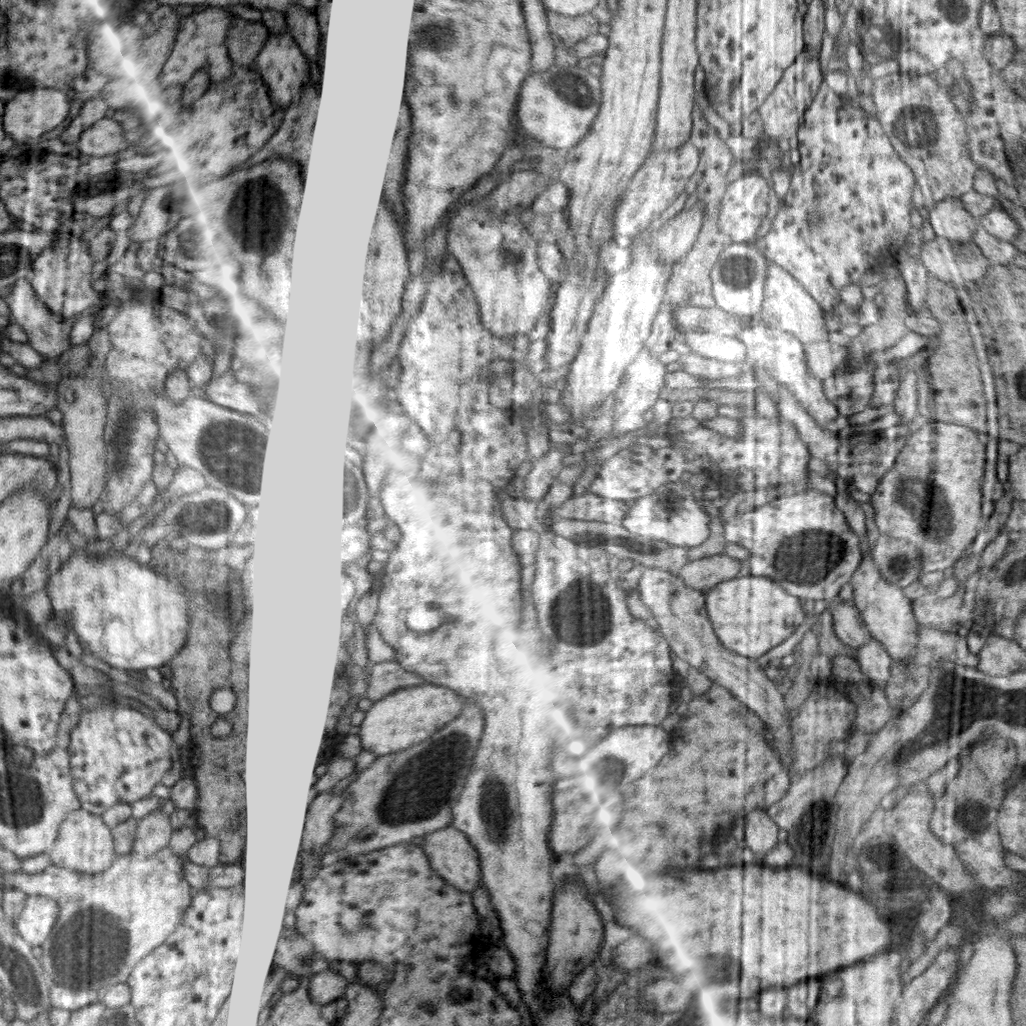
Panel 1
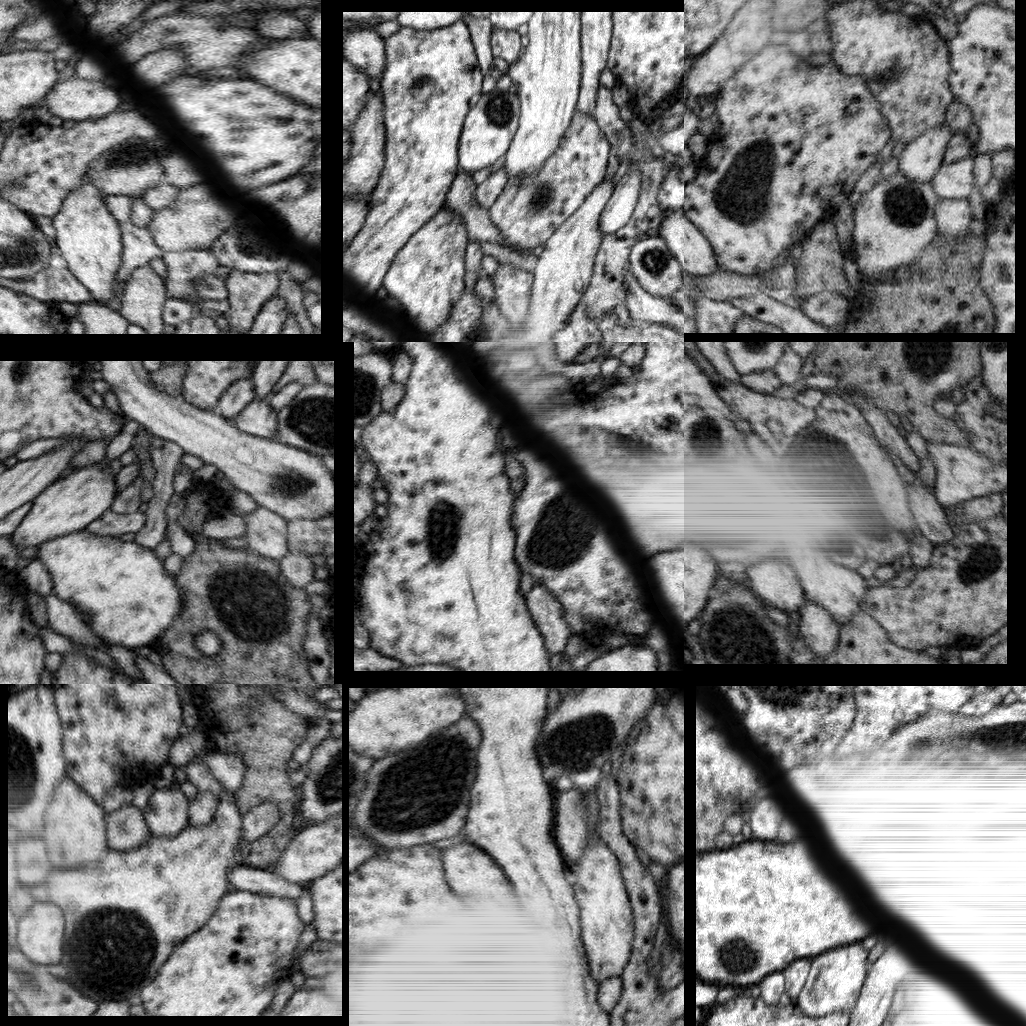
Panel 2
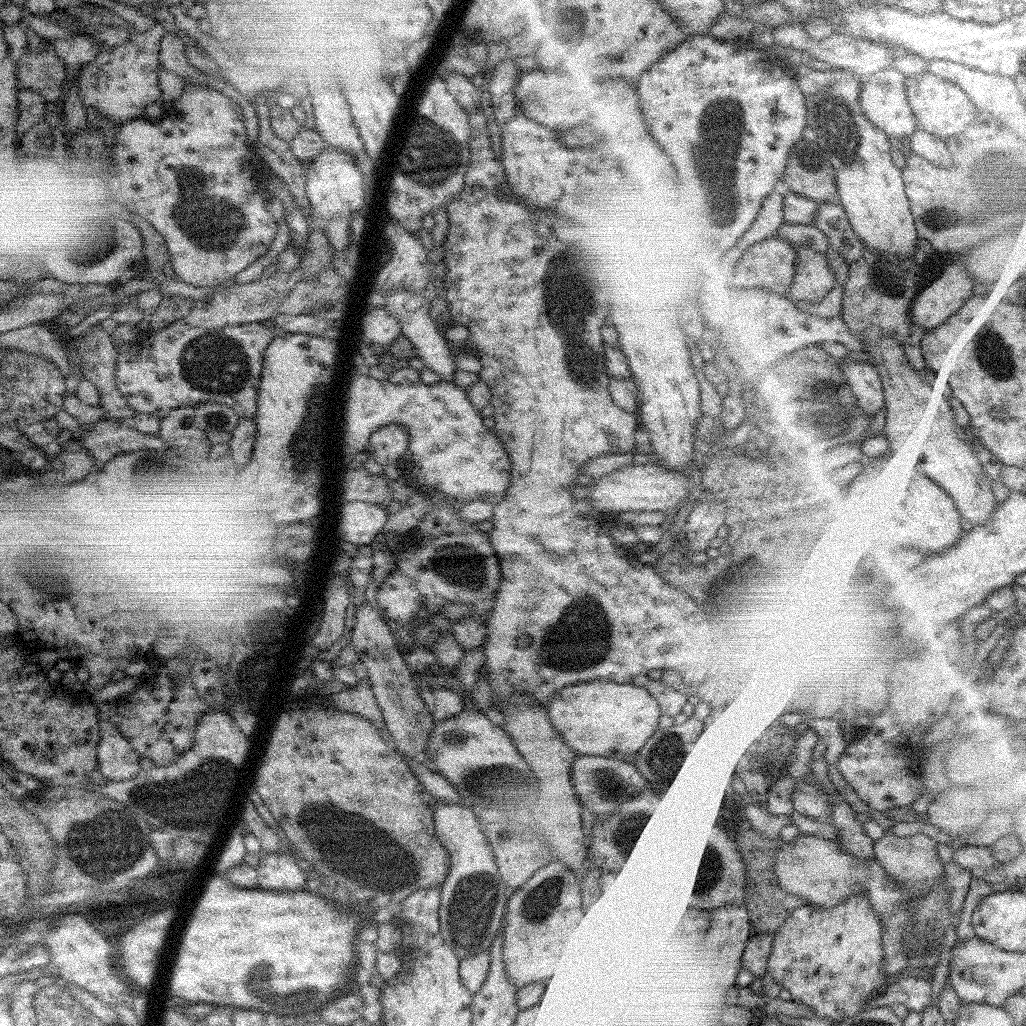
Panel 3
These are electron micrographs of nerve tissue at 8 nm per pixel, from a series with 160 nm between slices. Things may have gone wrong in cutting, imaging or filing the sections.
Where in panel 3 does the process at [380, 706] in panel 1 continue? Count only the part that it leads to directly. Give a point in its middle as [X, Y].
[604, 719]

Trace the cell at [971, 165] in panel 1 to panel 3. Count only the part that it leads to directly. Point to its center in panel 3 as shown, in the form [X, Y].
[123, 81]

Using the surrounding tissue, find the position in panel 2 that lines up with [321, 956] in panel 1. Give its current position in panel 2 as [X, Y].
[336, 954]

